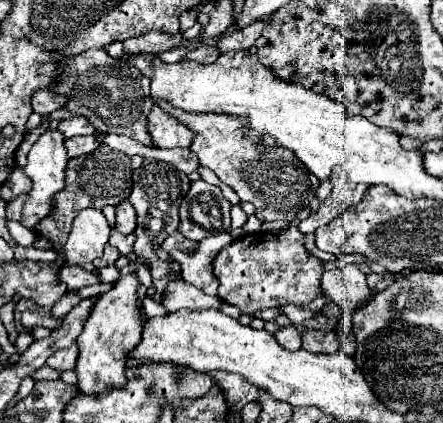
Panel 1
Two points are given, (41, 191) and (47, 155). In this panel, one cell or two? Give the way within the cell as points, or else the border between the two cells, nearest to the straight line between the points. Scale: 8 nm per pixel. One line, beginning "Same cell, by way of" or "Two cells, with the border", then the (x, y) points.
Same cell, by way of (44, 193)

